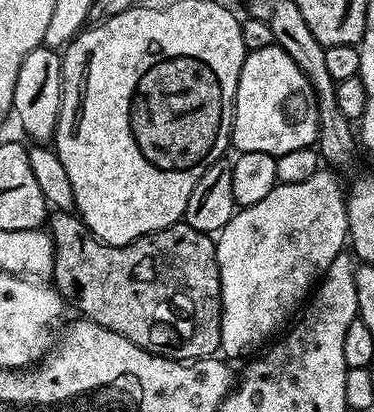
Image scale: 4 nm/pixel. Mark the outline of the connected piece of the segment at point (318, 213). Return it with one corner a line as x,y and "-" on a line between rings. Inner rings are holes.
322,168
315,176
299,184
277,184
257,204
240,207
220,230
216,239
221,277
220,353
226,359
248,359
256,355
298,313
299,307
310,297
315,283
329,267
331,260
335,260
335,256
346,249
349,237
345,207
347,194
343,186
341,190
332,173
336,174
332,169

